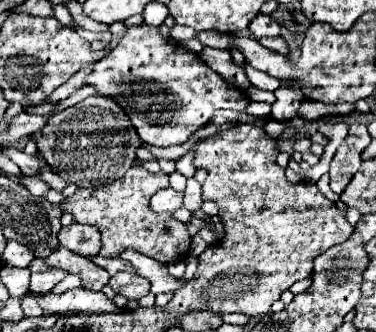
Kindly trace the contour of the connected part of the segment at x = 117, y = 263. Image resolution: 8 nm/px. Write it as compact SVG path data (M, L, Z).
M96 255L96 257L90 257L90 259L92 259L94 265L100 265L110 275L114 275L118 271L130 271L130 273L134 273L134 267L128 261L120 259L120 257L102 257L102 255Z

